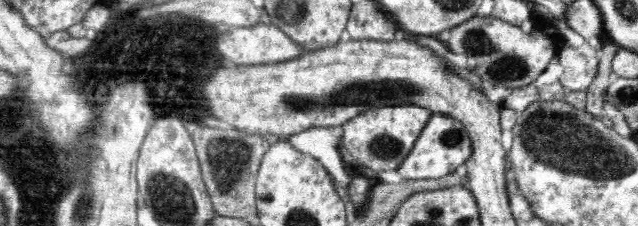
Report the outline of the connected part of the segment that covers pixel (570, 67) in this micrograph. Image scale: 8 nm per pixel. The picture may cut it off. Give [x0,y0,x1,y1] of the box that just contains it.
[557,43,600,92]

